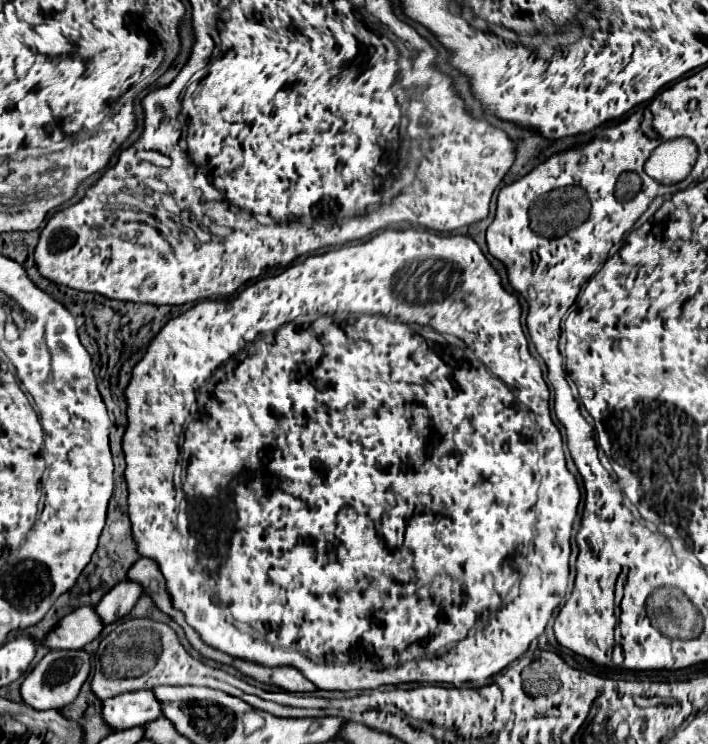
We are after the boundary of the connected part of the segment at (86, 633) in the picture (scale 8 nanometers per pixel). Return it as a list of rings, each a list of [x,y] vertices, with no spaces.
[[[83,606],[67,614],[57,622],[57,626],[43,638],[43,646],[49,650],[81,650],[85,644],[93,642],[103,630],[95,610]]]

